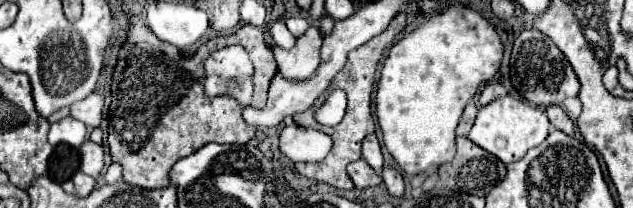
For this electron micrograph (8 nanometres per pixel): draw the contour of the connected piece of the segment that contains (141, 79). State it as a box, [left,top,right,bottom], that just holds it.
[109,20,277,188]

